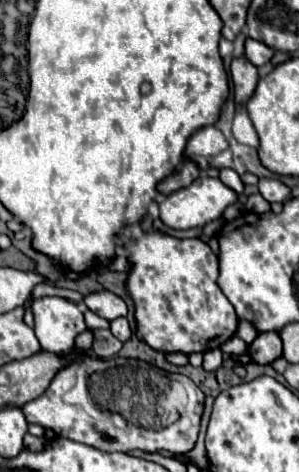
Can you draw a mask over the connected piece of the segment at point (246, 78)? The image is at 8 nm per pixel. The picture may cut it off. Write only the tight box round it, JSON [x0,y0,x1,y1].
[231,57,259,105]

